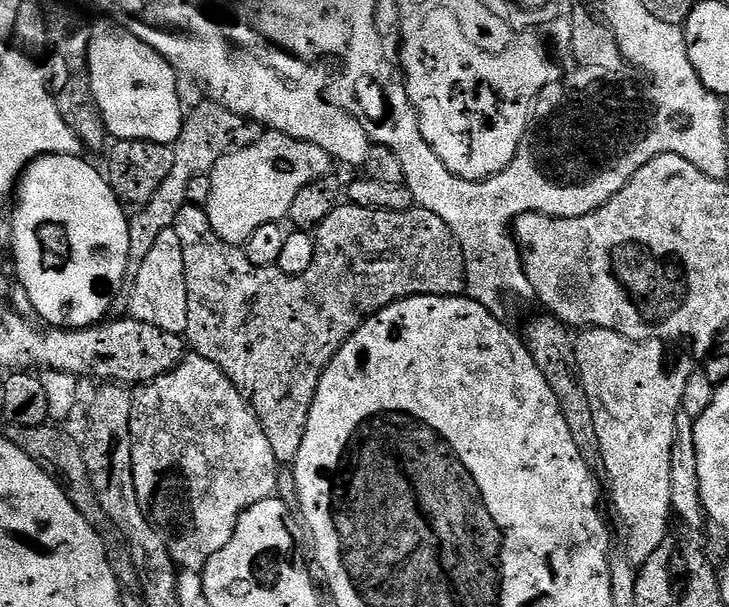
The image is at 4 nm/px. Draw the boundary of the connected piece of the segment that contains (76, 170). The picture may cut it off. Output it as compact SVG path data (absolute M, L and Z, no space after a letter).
M40 156L33 164L28 165L24 175L18 181L18 191L15 193L16 213L14 220L14 252L16 254L16 272L20 275L20 284L24 287L24 292L28 295L28 300L32 303L32 308L45 320L45 325L58 328L91 328L103 321L104 316L112 308L112 303L120 296L120 291L124 288L124 279L130 276L128 271L128 255L130 254L130 216L125 205L120 203L120 199L114 194L111 184L108 183L105 173L100 172L92 164L87 164L80 156Z

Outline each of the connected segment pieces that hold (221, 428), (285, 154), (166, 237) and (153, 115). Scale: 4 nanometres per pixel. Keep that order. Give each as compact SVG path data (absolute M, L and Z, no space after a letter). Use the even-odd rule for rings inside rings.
M195 354L185 355L182 361L174 370L154 378L149 384L141 384L132 392L132 417L130 418L130 430L132 431L132 473L134 474L134 486L138 490L140 503L144 505L151 521L156 525L156 530L164 535L164 541L177 565L184 570L203 570L234 538L236 527L240 524L240 517L248 508L263 500L271 500L277 495L276 479L279 478L281 469L278 467L274 450L270 446L270 438L266 438L266 430L258 422L254 410L248 405L248 400L226 378L226 374L214 362Z
M271 130L265 131L254 146L227 152L210 173L212 181L206 211L210 226L214 226L214 234L218 234L222 242L247 244L254 230L267 224L281 223L287 217L290 206L294 206L298 190L329 175L332 168L332 156L326 154L322 146Z
M173 228L162 230L146 258L142 258L140 268L134 273L136 285L132 288L131 319L158 326L158 330L170 330L181 334L188 331L188 295L186 294L186 265L182 262L182 241Z
M100 22L92 28L92 37L88 47L88 69L90 86L98 102L98 110L108 128L109 137L116 140L149 140L169 146L175 145L184 125L186 108L180 105L180 88L176 85L178 74L146 42L130 34L121 24Z

